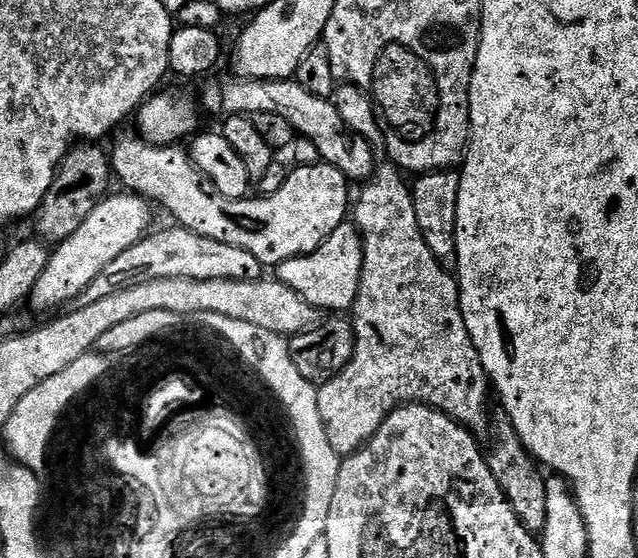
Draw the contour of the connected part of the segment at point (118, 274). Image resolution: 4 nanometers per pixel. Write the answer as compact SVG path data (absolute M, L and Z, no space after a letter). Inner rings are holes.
M180 226L165 228L162 232L150 231L145 239L140 240L131 250L123 250L111 266L103 270L78 294L75 304L85 308L91 302L99 302L99 298L107 298L124 288L139 286L139 282L155 282L155 278L195 278L210 280L211 278L227 278L228 280L259 280L263 276L263 265L255 254L247 254L247 250L239 250L239 246L227 246L227 242L215 242L215 238L203 238L203 234L195 234Z

